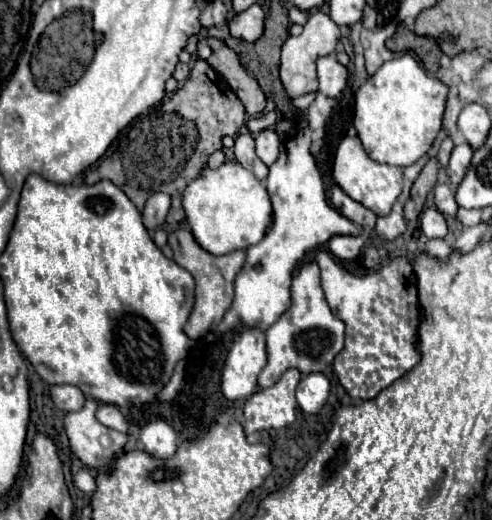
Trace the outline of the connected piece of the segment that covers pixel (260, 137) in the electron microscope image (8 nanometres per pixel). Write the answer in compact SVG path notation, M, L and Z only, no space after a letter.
M261 130L255 136L255 144L257 144L257 156L271 166L271 162L275 162L275 158L279 156L279 136L275 130Z

